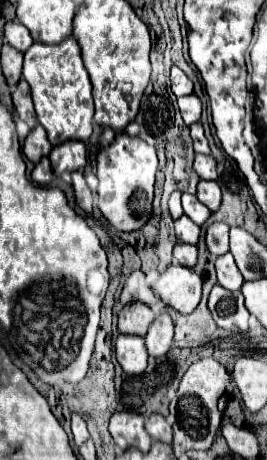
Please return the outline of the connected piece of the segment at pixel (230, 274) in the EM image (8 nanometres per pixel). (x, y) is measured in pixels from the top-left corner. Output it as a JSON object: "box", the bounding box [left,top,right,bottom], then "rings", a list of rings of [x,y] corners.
{"box":[215,254,245,292],"rings":[[[231,254],[219,256],[217,262],[215,262],[215,268],[217,268],[217,282],[219,282],[219,286],[223,286],[227,290],[233,290],[233,292],[243,286],[245,280],[239,274],[239,268],[237,268],[237,264],[235,264]]]}

